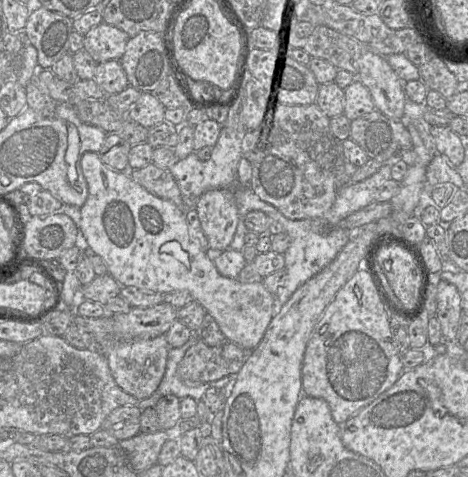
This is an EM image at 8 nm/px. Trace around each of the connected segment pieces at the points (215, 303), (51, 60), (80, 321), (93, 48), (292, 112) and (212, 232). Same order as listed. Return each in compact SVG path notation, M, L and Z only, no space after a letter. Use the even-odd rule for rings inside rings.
M85 152L81 169L88 187L88 196L80 207L79 230L90 249L106 263L108 274L120 285L132 286L144 292L166 294L186 290L217 322L228 341L246 351L254 350L261 342L272 318L281 306L264 286L263 282L242 283L219 274L213 262L213 254L203 250L191 237L186 210L169 200L155 196L135 182L128 171L115 171L100 160L98 153Z
M45 7L29 14L24 33L37 50L40 69L50 67L69 53L70 35L74 31L72 19Z
M73 314L73 323L87 331L93 338L93 348L97 348L106 358L116 384L137 400L150 397L158 388L166 369L170 349L165 336L150 339L117 340L113 330L114 314L100 318L87 318Z
M101 22L83 36L83 49L97 63L120 60L129 38L124 31Z
M280 102L268 106L264 119L255 130L246 130L242 138L242 154L252 167L249 187L264 202L277 208L291 220L322 217L334 204L341 187L350 182L344 171L345 158L341 142L330 130L330 118L316 105L290 105Z
M208 190L201 195L194 209L211 252L229 249L239 221L233 190Z

